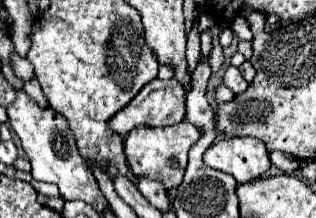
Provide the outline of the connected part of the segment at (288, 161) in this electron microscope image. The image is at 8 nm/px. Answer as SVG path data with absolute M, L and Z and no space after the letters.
M273 151L269 155L271 163L277 165L277 167L279 167L281 171L285 171L285 173L291 173L291 171L299 169L300 160L290 154Z

